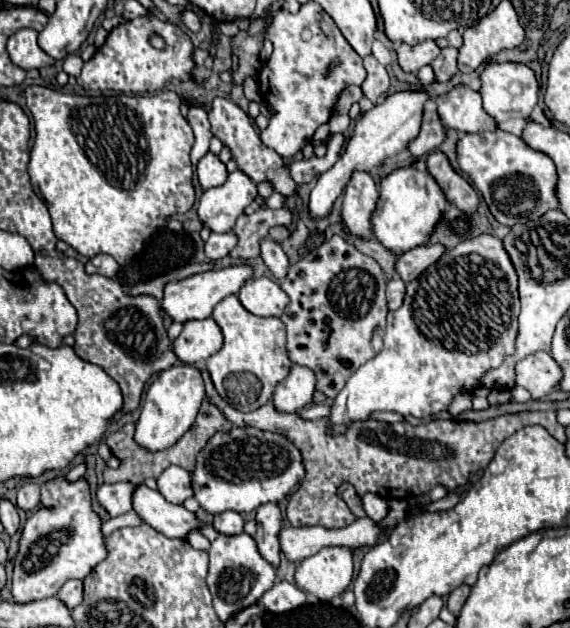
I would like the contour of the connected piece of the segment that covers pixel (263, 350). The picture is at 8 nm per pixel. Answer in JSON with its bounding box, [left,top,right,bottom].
[206,294,292,410]

